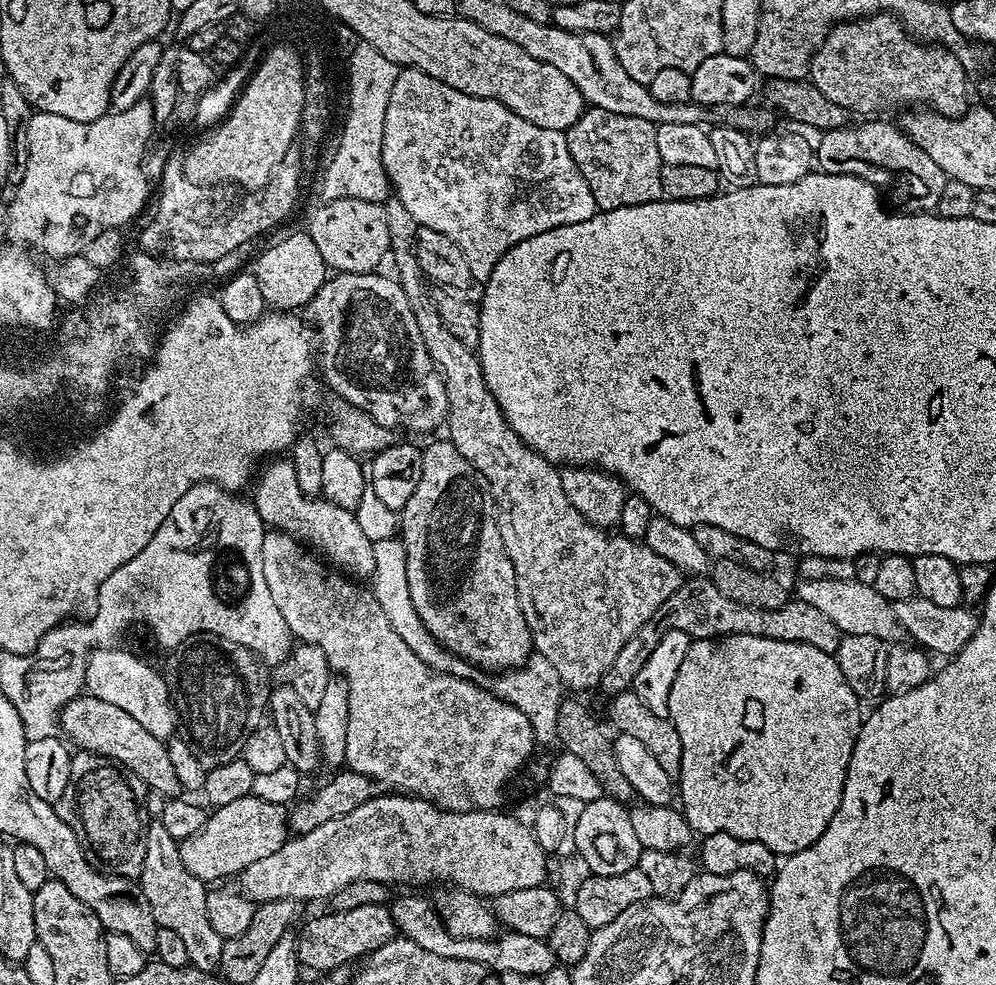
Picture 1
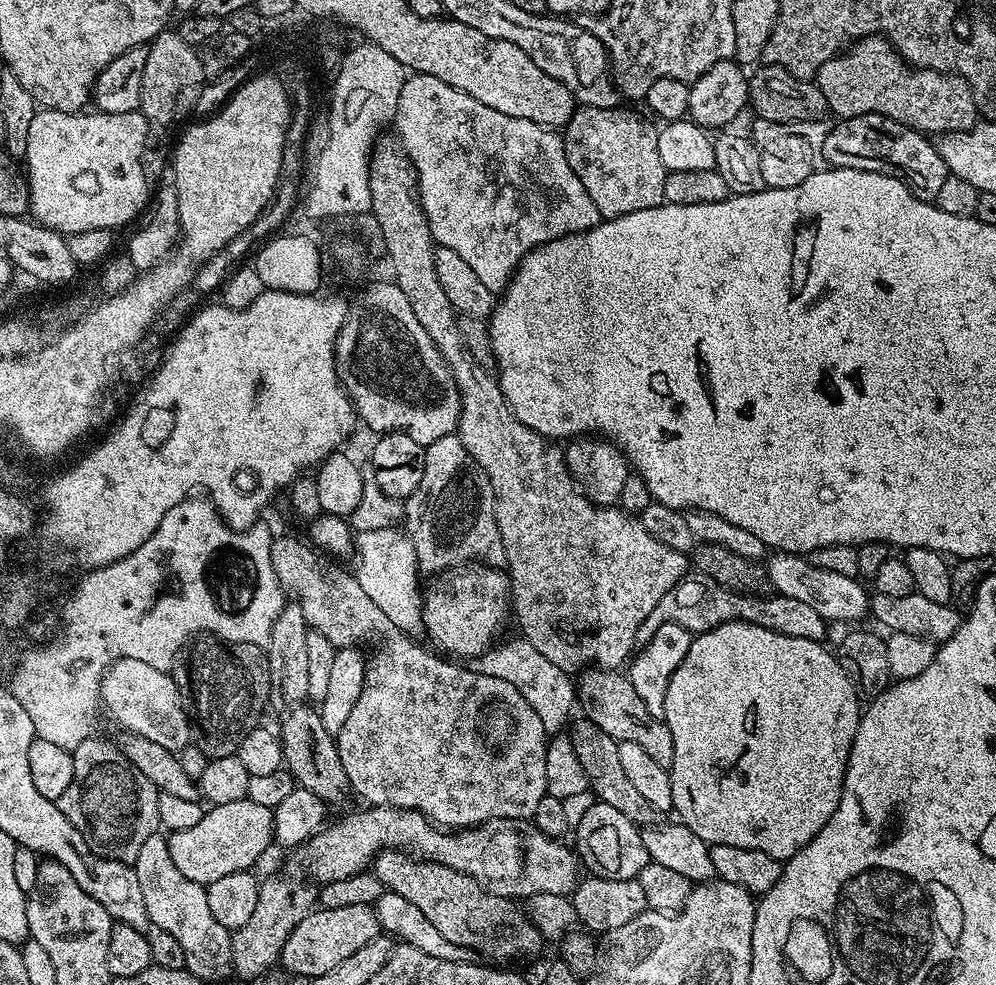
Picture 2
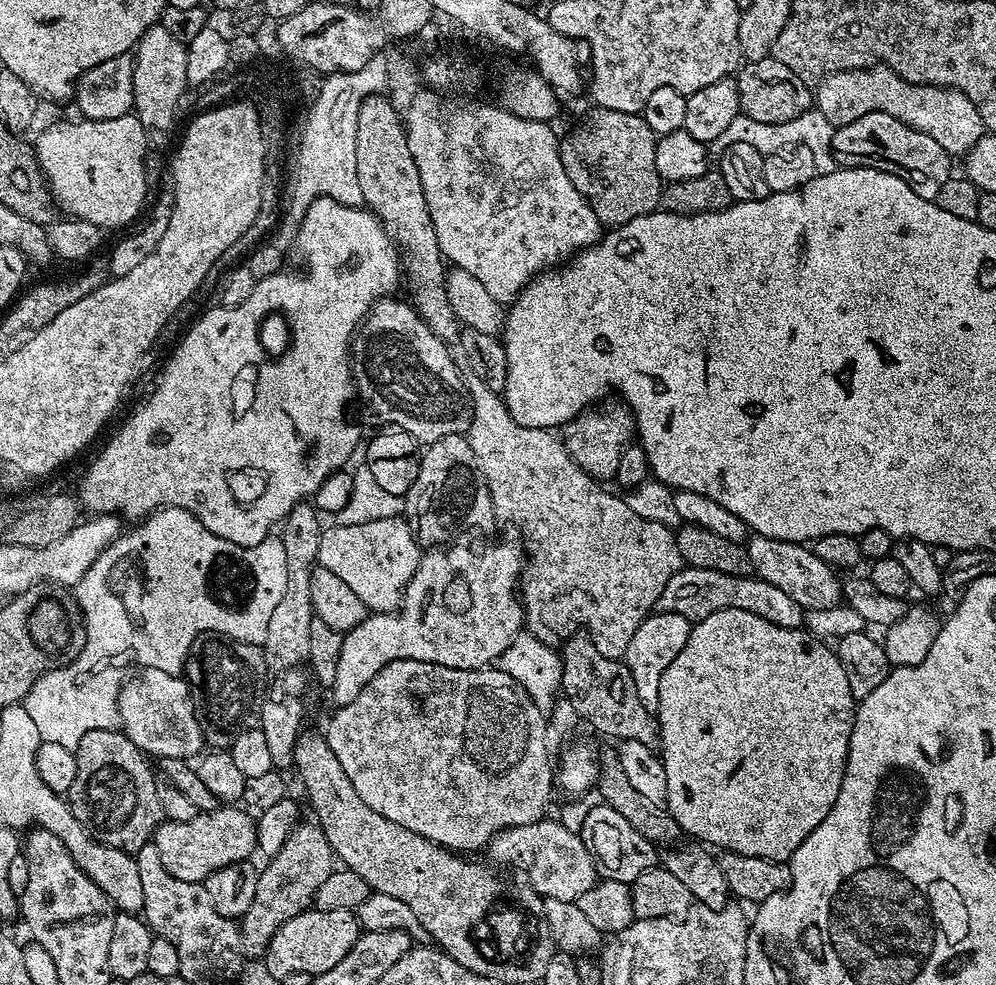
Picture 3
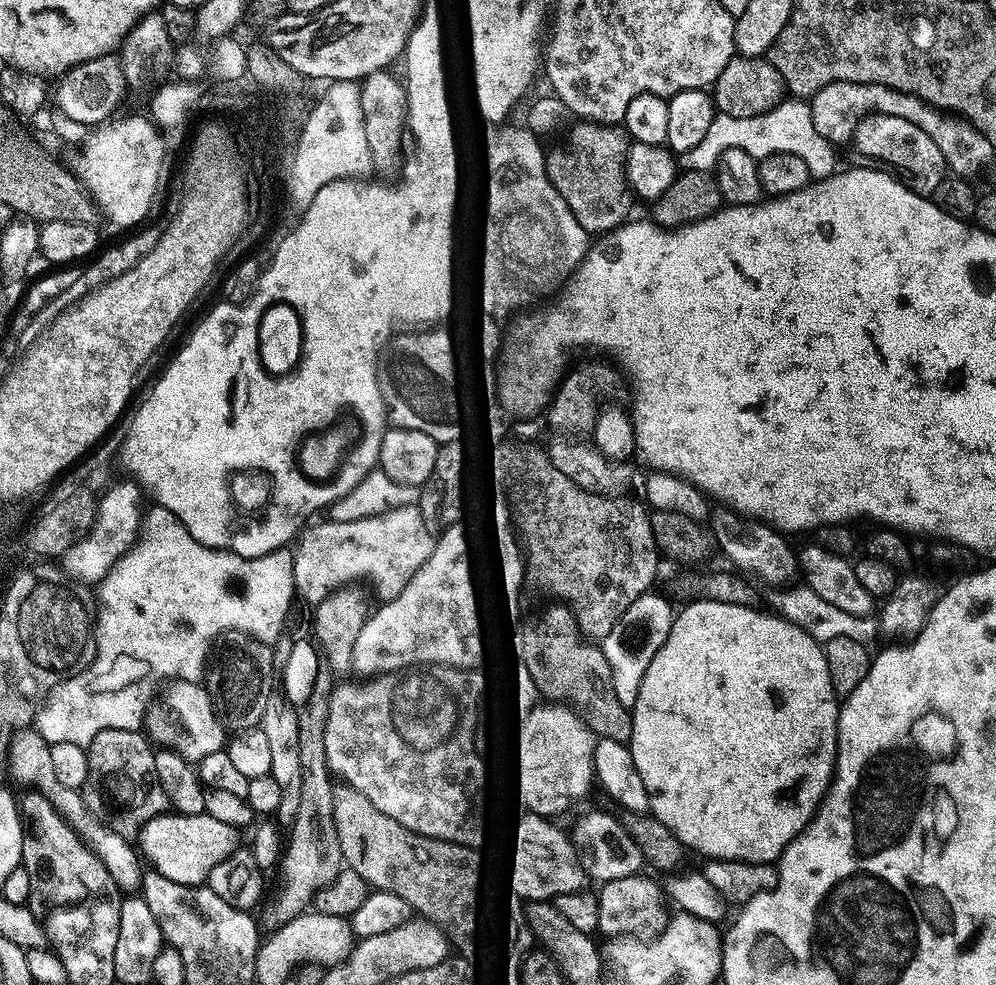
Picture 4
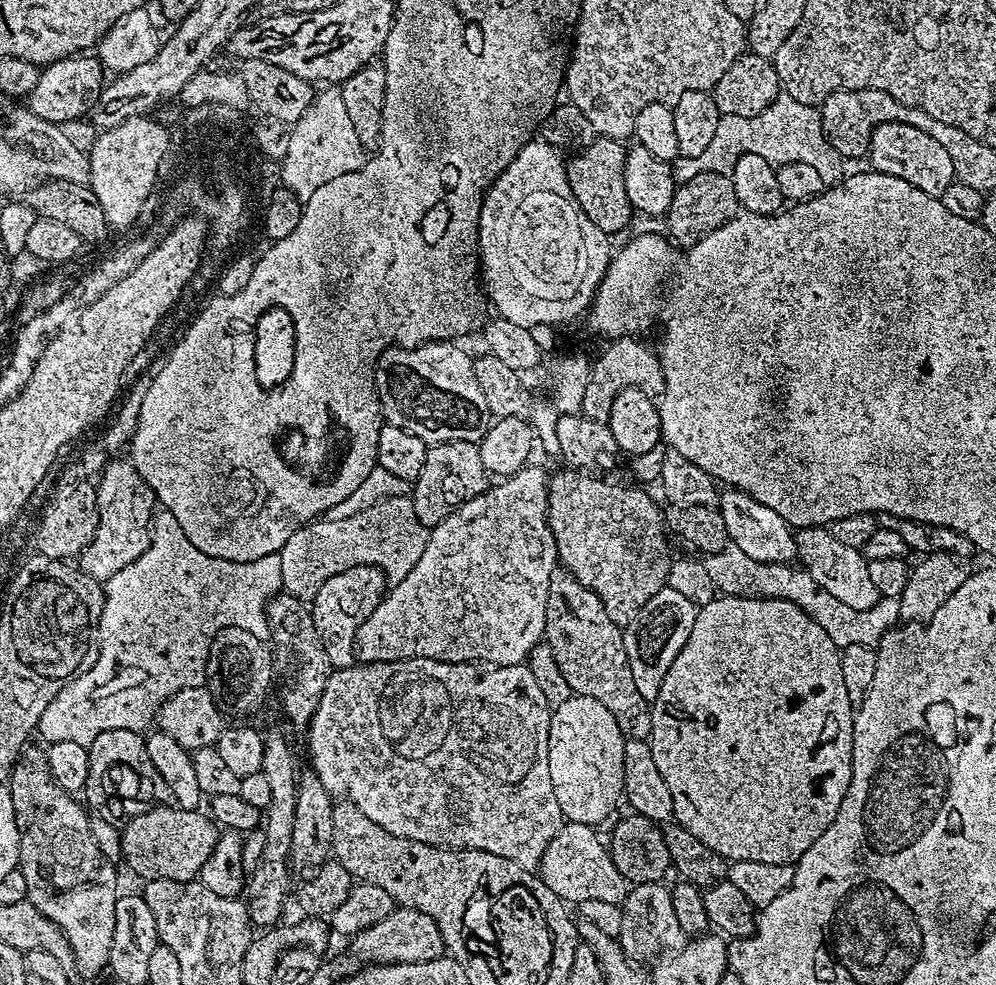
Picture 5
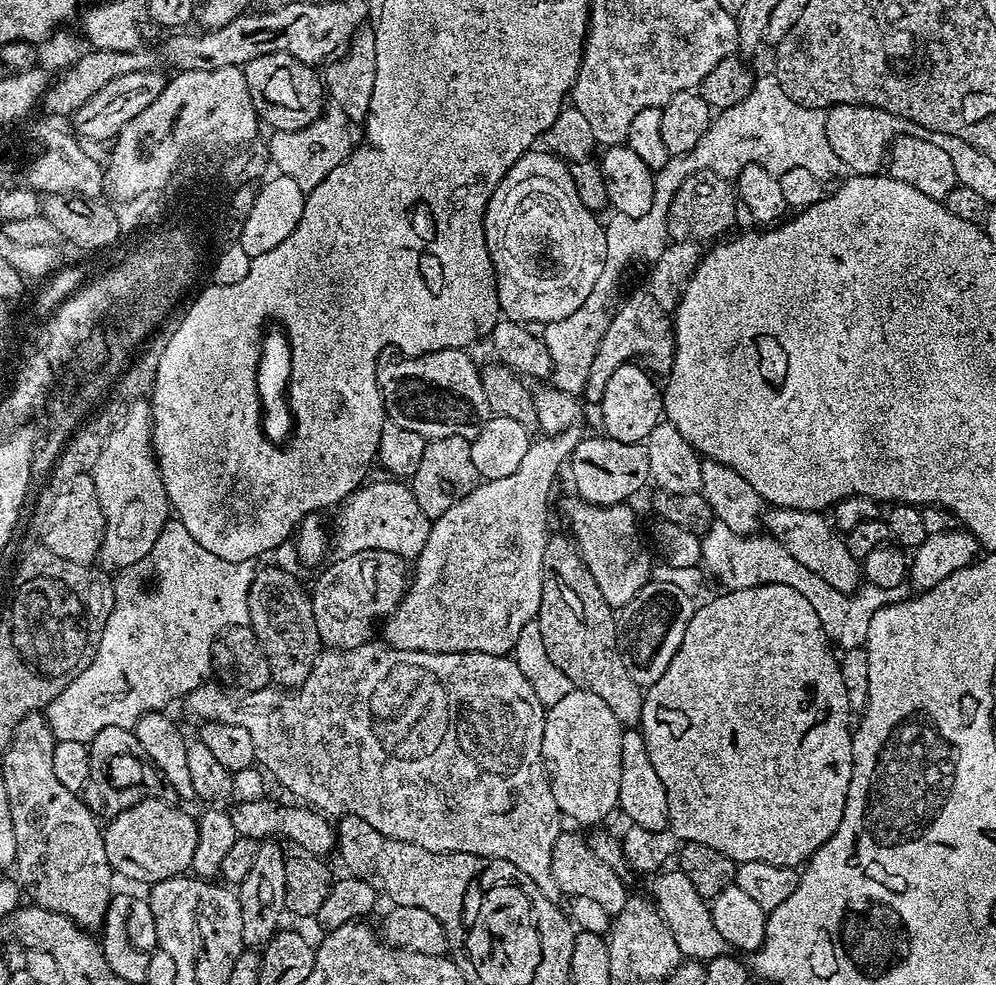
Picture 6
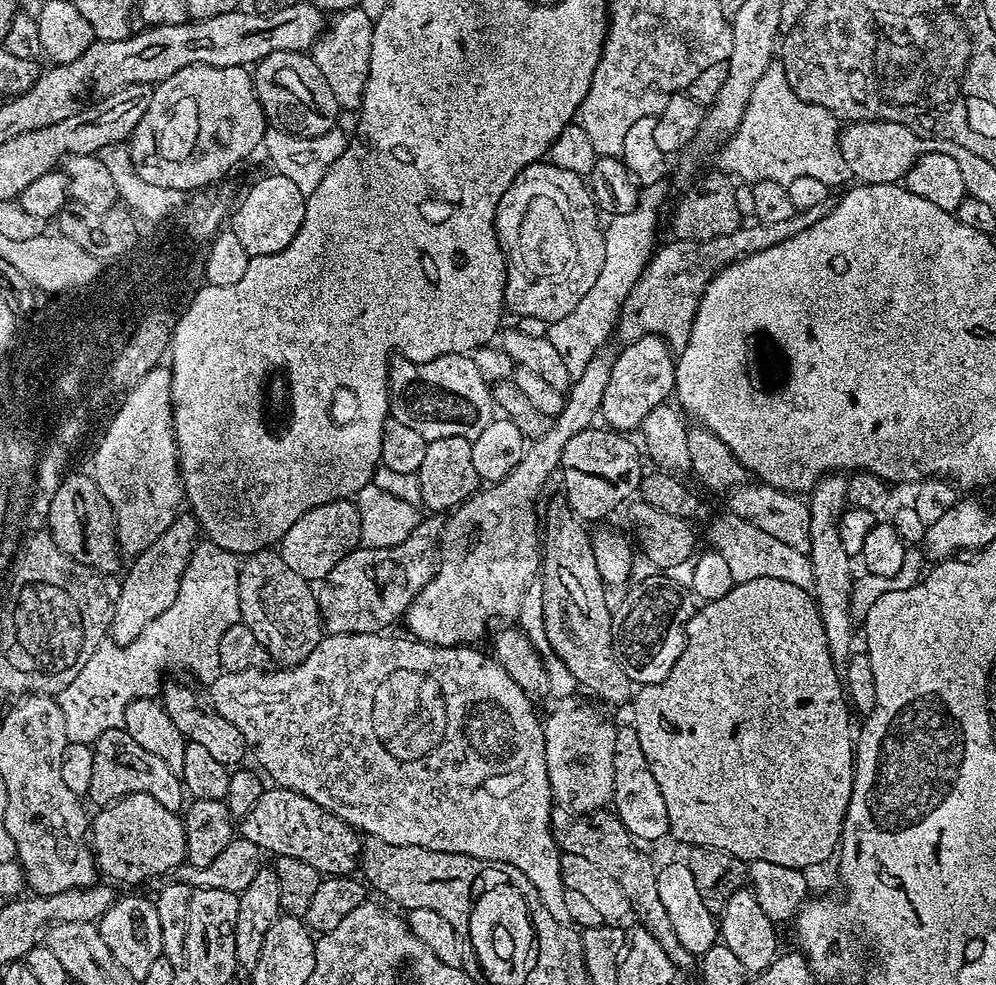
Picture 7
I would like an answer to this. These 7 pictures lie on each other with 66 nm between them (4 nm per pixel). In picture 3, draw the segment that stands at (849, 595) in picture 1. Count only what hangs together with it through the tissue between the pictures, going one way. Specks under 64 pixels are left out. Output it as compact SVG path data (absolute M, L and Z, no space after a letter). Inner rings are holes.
M757 535L747 541L746 547L753 573L761 580L770 582L770 586L778 586L778 590L794 598L794 602L798 602L804 609L826 610L841 603L842 580L836 577L837 569L818 558L811 547Z

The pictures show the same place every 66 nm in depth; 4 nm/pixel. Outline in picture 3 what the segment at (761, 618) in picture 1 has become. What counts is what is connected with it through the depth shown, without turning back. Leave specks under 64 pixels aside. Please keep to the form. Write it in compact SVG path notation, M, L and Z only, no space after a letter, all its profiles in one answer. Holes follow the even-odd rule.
M701 568L680 569L670 582L666 582L666 590L658 598L655 611L682 614L682 618L698 621L714 614L718 610L746 610L750 614L758 614L758 618L766 618L766 622L774 622L774 626L783 628L804 628L806 609L794 598L787 596L778 586L770 586L770 582L761 580L759 576L735 576L734 574L718 574L718 570L702 570Z

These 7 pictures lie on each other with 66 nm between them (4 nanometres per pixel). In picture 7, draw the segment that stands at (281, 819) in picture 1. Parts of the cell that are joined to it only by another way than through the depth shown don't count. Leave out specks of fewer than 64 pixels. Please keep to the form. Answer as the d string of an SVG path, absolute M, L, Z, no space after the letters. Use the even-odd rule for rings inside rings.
M131 792L129 796L121 796L119 799L113 800L111 804L103 805L99 809L100 812L97 816L93 815L90 820L90 843L92 846L92 851L96 857L96 866L101 873L104 872L109 876L107 879L112 880L125 880L128 884L136 884L139 880L148 880L151 876L166 876L170 874L173 869L177 868L182 863L185 863L186 860L186 830L184 829L184 821L179 815L176 816L172 813L173 809L167 804L158 802L154 797L151 796L148 792Z

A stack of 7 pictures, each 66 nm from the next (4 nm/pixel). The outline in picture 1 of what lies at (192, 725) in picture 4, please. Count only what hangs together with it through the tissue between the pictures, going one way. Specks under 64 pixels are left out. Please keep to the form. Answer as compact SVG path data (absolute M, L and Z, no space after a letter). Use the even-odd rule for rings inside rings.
M101 646L88 653L86 657L86 692L87 695L94 698L102 698L102 702L111 702L114 706L118 706L122 710L126 710L126 714L130 714L130 718L135 718L137 722L142 722L145 730L150 730L150 734L161 738L168 738L172 731L177 731L178 721L172 706L172 700L168 696L168 687L164 681L163 675L159 671L156 672L143 660L140 656L135 656L132 652L127 652L124 648L116 648L117 646Z

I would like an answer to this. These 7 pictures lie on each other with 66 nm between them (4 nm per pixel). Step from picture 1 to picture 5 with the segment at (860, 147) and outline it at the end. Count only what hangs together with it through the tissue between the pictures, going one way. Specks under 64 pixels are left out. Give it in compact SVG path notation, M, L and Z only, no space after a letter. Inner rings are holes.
M902 122L877 124L868 138L868 152L872 156L871 167L875 171L902 178L931 196L939 198L946 186L953 182L954 162L950 162L950 154L946 154L946 149L935 138L930 138L930 134L918 130L918 126Z

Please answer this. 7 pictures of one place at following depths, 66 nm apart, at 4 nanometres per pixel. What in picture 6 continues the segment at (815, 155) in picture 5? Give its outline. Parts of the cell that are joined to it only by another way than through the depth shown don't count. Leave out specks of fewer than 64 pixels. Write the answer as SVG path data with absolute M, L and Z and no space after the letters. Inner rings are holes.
M769 74L761 80L759 77L747 99L733 108L723 109L713 119L694 150L684 156L669 156L666 166L655 173L660 179L660 192L654 192L656 216L660 216L660 212L668 212L678 186L682 186L684 179L695 172L713 172L735 181L746 166L757 164L777 174L801 168L821 178L838 175L842 172L842 165L838 154L830 150L824 118L825 113L821 109L804 108L786 98L775 75Z

